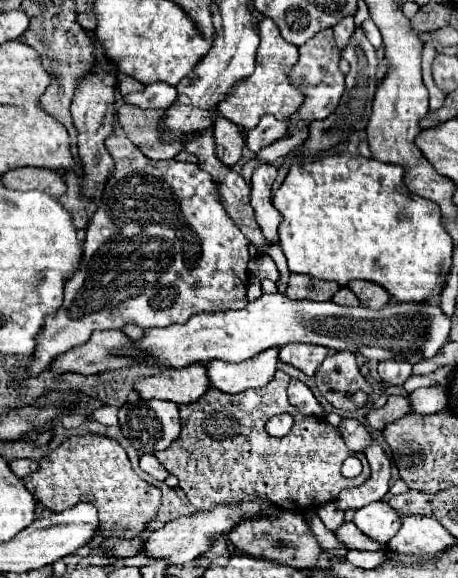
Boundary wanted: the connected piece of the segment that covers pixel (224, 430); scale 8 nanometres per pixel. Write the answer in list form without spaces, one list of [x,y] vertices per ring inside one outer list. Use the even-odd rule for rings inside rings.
[[[277,370],[275,378],[259,390],[247,390],[241,394],[225,394],[217,388],[209,388],[197,402],[179,406],[181,424],[183,424],[181,436],[177,438],[177,442],[173,442],[173,446],[169,446],[169,450],[163,450],[161,454],[155,454],[155,456],[169,470],[169,474],[177,476],[181,490],[187,494],[189,502],[197,510],[211,510],[215,504],[239,502],[241,496],[267,496],[269,502],[275,502],[279,510],[307,514],[307,510],[317,510],[319,506],[333,502],[343,488],[361,486],[369,478],[371,470],[365,458],[361,458],[363,472],[357,478],[353,480],[343,478],[341,464],[347,456],[353,456],[353,450],[345,446],[335,426],[331,426],[323,418],[305,416],[297,412],[287,400],[287,384],[289,384],[289,376]],[[285,412],[293,416],[295,420],[293,428],[283,438],[269,436],[265,432],[265,424],[275,414],[285,414]]]

